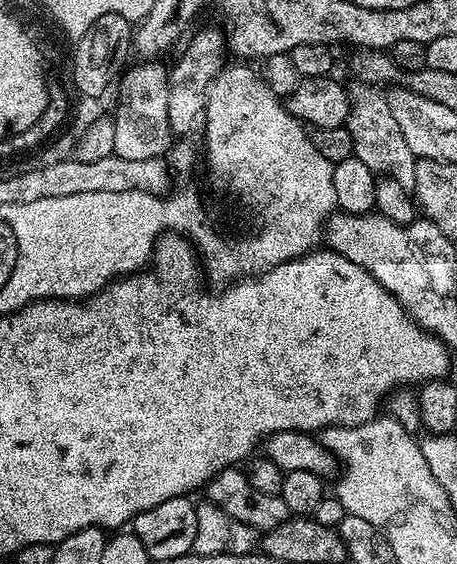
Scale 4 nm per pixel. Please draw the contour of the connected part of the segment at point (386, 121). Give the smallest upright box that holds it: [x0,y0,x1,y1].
[346,82,418,188]

